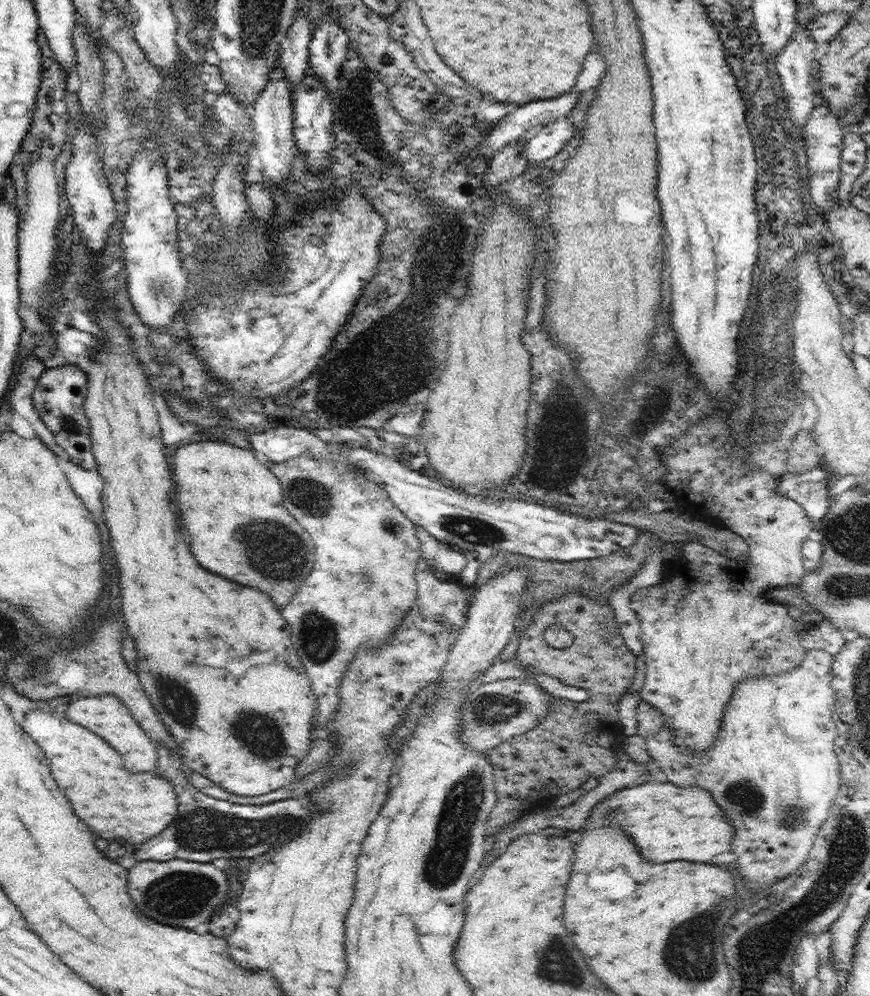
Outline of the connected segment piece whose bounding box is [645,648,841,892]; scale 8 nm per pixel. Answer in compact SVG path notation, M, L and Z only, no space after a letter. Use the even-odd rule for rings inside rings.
M814 648L805 652L802 662L798 666L794 666L794 670L788 670L784 674L776 674L776 676L762 676L756 680L746 678L746 682L738 684L734 696L730 698L730 704L726 704L728 708L724 710L724 718L722 718L722 726L718 730L718 738L714 738L714 744L710 746L710 750L706 750L704 754L692 754L680 746L676 746L674 742L674 734L670 730L670 726L664 723L662 730L658 734L654 734L652 738L646 740L647 752L652 760L654 767L659 768L666 774L668 781L681 788L699 787L708 790L714 798L714 802L720 806L720 810L724 812L724 816L728 818L728 822L734 826L734 842L732 842L732 852L738 856L738 874L744 876L746 886L750 890L764 891L762 888L772 888L772 884L776 884L776 880L786 878L788 874L792 874L798 868L798 862L802 864L802 860L808 856L806 852L813 849L814 837L818 834L818 829L822 826L825 818L830 812L830 804L838 795L841 786L840 770L838 770L838 762L836 762L836 754L834 754L834 740L836 740L836 726L832 724L832 710L834 710L834 688L832 688L832 662L834 655L822 650Z

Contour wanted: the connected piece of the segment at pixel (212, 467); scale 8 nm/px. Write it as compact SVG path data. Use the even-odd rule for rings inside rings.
M194 442L176 450L176 482L182 520L190 532L192 554L200 566L244 586L258 588L266 592L276 606L284 608L312 570L314 542L308 531L282 506L284 495L278 477L262 466L250 450L224 442Z

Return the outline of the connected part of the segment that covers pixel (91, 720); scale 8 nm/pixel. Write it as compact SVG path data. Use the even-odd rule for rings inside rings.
M114 693L102 694L98 697L82 698L84 702L80 704L70 704L66 710L66 718L86 726L88 730L102 736L106 742L110 742L110 746L114 746L126 764L126 770L130 772L152 772L154 768L158 768L158 752L156 741L150 738L142 726L134 720L130 709L124 705L122 699L114 695Z

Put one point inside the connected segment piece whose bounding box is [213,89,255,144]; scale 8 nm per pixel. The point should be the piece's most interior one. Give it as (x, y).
(227, 111)

